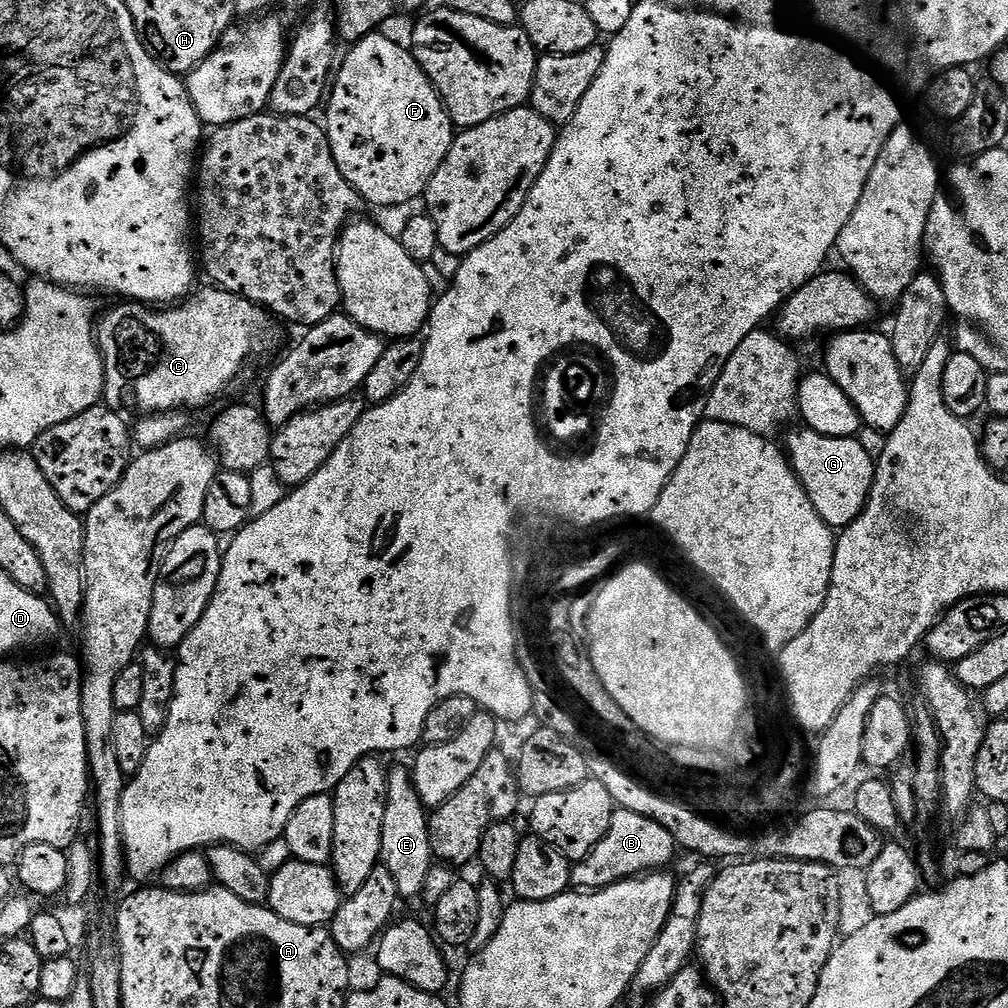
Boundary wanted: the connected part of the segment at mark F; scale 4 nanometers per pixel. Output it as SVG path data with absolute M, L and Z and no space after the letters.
M380 35L364 36L362 39L355 41L349 47L352 49L345 54L344 61L341 64L339 61L338 67L334 72L334 79L330 84L330 91L326 96L326 109L328 108L326 131L328 141L330 142L330 150L334 150L334 162L338 162L338 170L342 170L346 182L350 182L353 190L360 195L361 201L368 203L369 200L370 203L377 204L380 208L396 208L399 204L410 203L411 200L419 201L424 193L428 191L430 178L434 178L438 166L442 166L442 162L452 145L454 125L452 119L448 116L448 111L444 108L442 98L436 93L435 86L433 86L428 75L422 70L422 66L418 66L418 62L413 58L411 51L405 45L403 48L398 41L391 40L388 36Z

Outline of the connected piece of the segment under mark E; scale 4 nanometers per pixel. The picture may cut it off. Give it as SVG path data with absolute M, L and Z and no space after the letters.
M407 767L387 769L388 793L386 794L386 818L382 826L382 846L380 864L390 870L394 886L405 901L423 897L426 886L426 874L434 867L434 857L430 846L428 829L429 809L418 798L418 790L412 781L412 773Z

